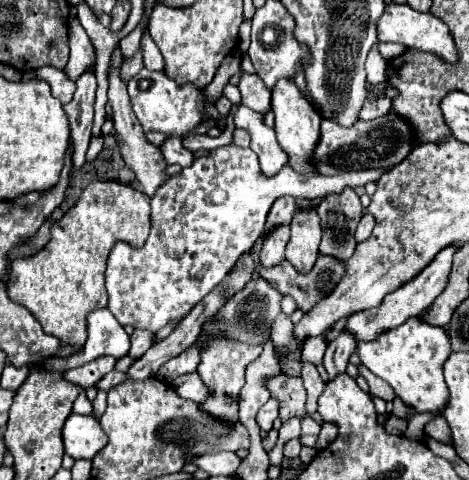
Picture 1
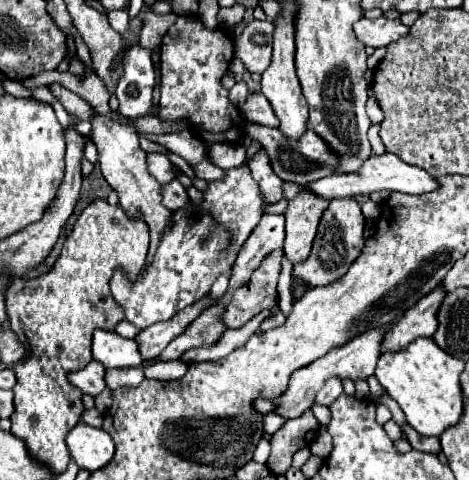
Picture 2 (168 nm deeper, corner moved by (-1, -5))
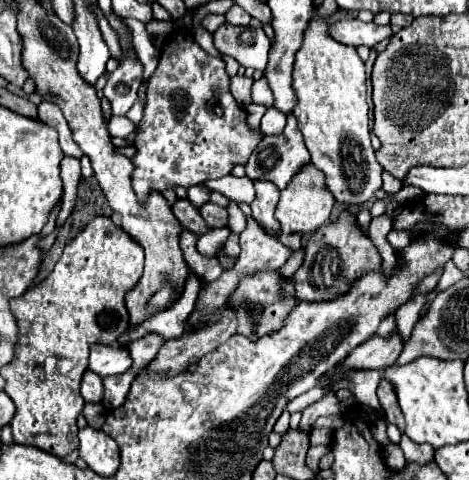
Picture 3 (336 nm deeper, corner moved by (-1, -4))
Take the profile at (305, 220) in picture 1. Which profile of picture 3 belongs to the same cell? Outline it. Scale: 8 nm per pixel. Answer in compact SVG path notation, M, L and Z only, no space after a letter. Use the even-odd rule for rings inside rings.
M305 164L305 168L301 168L297 176L293 176L293 182L289 182L285 190L281 190L275 218L279 220L283 232L307 234L307 232L317 230L319 226L323 226L329 220L333 206L335 206L335 198L325 190L323 174L313 164Z

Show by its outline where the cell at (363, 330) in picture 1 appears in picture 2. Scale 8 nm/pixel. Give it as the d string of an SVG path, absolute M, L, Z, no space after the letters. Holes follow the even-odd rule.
M393 323L389 325L381 325L379 329L369 329L369 333L361 333L361 337L353 337L353 341L347 341L345 345L341 345L341 349L331 349L325 357L297 369L297 373L293 373L291 381L289 381L289 387L285 389L285 393L281 393L281 397L275 397L273 403L275 403L275 415L283 417L283 419L293 419L293 417L299 417L305 409L309 409L315 401L315 395L317 391L323 387L323 383L337 375L339 379L367 379L369 375L373 375L375 371L375 365L377 365L377 359L381 355L381 345L383 345L383 339L385 339L385 333L393 327Z

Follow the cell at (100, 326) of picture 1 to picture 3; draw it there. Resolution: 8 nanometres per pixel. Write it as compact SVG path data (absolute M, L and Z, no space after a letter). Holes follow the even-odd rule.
M101 344L91 346L89 370L95 372L97 376L105 378L105 376L113 376L113 374L123 374L129 368L131 368L131 356L123 346L119 346L119 348L101 346Z

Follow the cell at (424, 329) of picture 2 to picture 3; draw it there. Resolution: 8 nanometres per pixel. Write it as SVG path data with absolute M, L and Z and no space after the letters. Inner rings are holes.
M397 332L391 338L373 336L365 344L361 344L361 348L355 348L343 360L343 364L347 368L373 368L381 372L387 364L393 364L397 360L401 350L403 350L403 342Z

